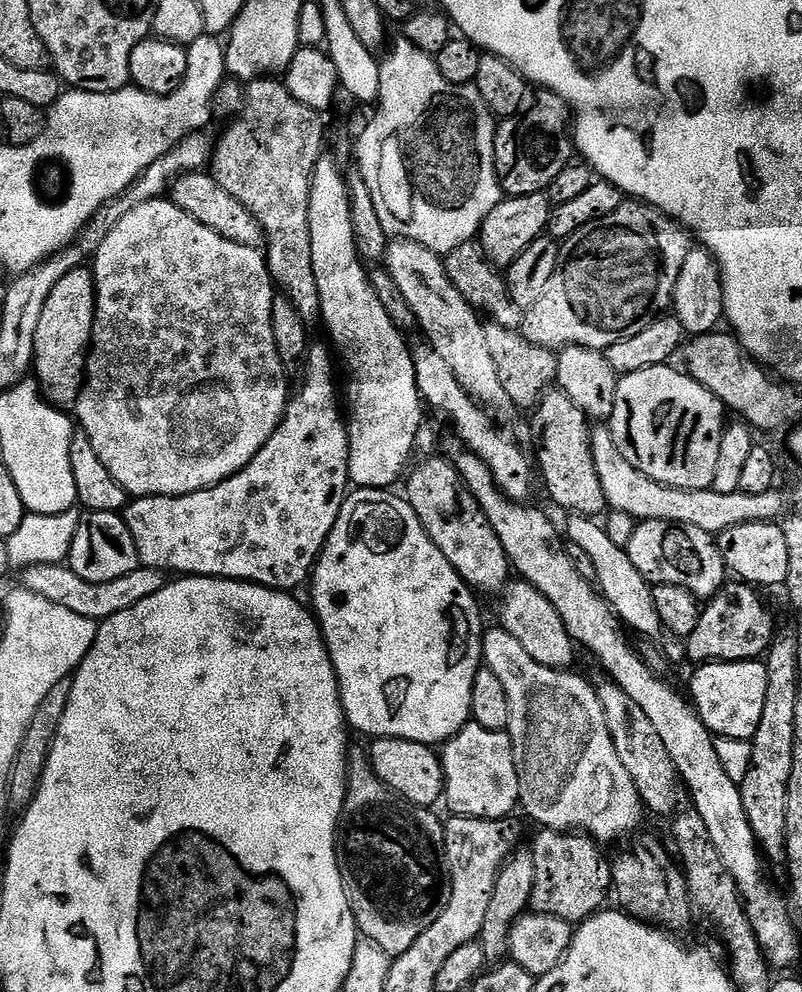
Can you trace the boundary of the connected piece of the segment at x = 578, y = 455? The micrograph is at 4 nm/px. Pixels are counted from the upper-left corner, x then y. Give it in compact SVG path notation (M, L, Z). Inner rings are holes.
M549 390L540 397L540 403L531 413L532 424L537 434L542 436L538 472L544 475L548 496L558 507L565 508L568 514L596 518L600 516L600 511L605 511L606 501L598 470L594 466L590 423L582 409L559 390Z

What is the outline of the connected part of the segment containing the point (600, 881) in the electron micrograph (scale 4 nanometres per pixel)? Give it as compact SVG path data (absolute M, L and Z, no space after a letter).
M544 830L539 834L530 845L536 863L531 911L556 916L573 926L589 920L607 905L604 903L610 900L613 891L612 866L607 859L604 861L601 845L576 830Z

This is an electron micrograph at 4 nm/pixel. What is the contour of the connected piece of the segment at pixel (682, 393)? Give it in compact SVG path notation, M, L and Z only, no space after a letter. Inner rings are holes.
M659 364L658 366L650 366L646 370L638 370L637 372L629 372L621 375L616 385L615 400L610 405L610 411L612 411L612 421L610 421L612 443L620 451L622 458L626 458L626 462L630 462L630 466L634 466L644 476L649 476L654 482L665 484L668 488L681 488L682 490L690 490L691 492L697 492L703 488L711 489L714 457L719 453L724 438L724 430L726 427L726 419L724 420L724 416L726 417L726 409L721 400L710 390L706 390L697 380L693 380L687 374L676 376L676 372L672 369L672 366Z

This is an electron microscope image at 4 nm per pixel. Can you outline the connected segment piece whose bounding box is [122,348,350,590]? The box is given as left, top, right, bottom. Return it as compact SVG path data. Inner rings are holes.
M316 348L307 353L304 364L304 381L300 384L300 389L291 393L286 407L283 420L276 427L275 434L258 450L258 454L245 466L236 476L231 476L229 480L223 480L221 484L215 484L213 488L207 488L201 492L195 492L189 496L141 496L133 499L128 507L124 509L122 515L128 524L130 534L136 543L136 549L140 551L141 561L149 568L169 570L177 568L177 573L191 574L193 576L221 576L223 580L247 580L249 584L261 584L264 588L274 588L277 590L293 590L300 583L309 579L314 565L320 559L320 554L324 550L324 544L328 541L328 536L332 532L334 522L344 505L344 497L349 495L350 481L348 472L348 425L345 417L341 414L342 404L336 401L336 388L332 385L332 360L328 357L328 352L324 348Z

